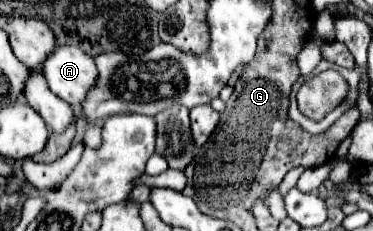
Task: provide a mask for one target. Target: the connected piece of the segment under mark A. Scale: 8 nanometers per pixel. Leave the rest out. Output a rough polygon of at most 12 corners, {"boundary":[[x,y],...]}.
{"boundary":[[56,47],[42,63],[54,95],[80,105],[96,65],[80,47]]}

